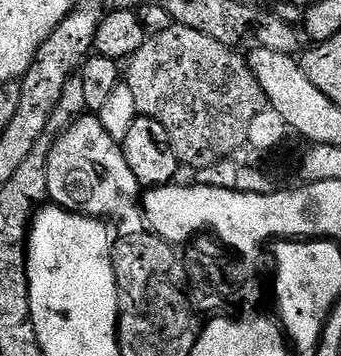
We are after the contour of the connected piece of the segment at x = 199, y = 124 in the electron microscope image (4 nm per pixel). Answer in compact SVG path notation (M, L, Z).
M174 24L165 28L165 32L150 35L135 55L126 59L125 84L133 92L139 115L157 120L169 132L169 144L173 144L180 167L192 166L195 172L238 155L238 150L247 146L253 120L268 109L267 97L261 84L257 84L251 63L238 49L213 40L213 36L205 36L205 32L193 32L193 28Z

